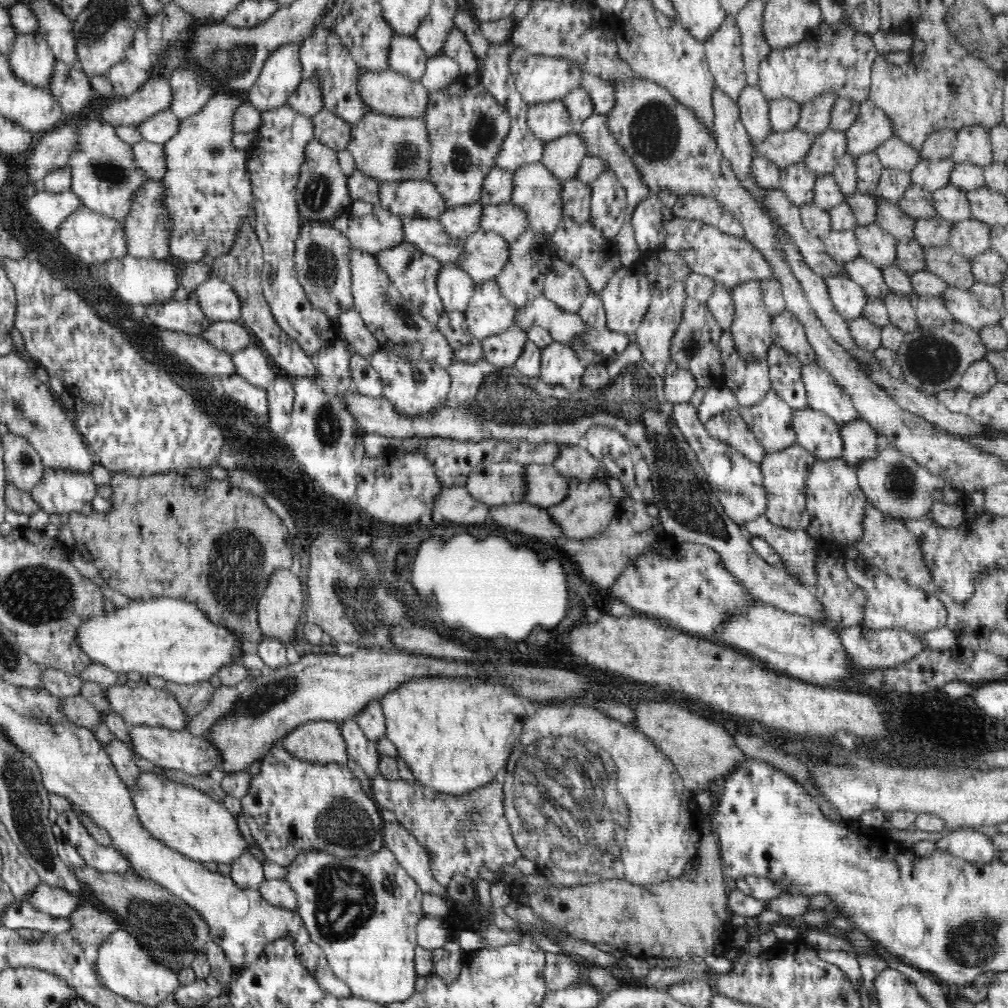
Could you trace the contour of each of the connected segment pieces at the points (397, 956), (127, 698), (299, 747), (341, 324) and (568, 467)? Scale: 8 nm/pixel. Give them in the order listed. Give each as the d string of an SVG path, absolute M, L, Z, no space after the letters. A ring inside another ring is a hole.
M386 846L368 858L336 858L325 852L302 852L286 866L286 881L296 893L296 912L308 929L310 938L322 947L330 970L346 983L351 996L375 1003L404 1002L416 990L416 928L426 915L421 906L424 893L417 882L400 866L395 854Z
M144 682L135 684L133 687L122 684L122 686L110 686L105 688L104 692L110 711L118 713L128 728L136 726L162 727L170 730L186 729L188 725L188 717L186 711L182 711L182 707L178 705L178 701L174 695L165 688L151 688Z
M329 721L308 722L291 730L278 745L304 761L346 765L347 748L339 727Z
M355 309L344 310L336 320L336 329L350 346L360 356L369 359L380 350L377 338L370 332L366 323Z
M577 445L561 446L552 465L562 476L578 478L581 482L594 481L595 474L606 469L598 459Z

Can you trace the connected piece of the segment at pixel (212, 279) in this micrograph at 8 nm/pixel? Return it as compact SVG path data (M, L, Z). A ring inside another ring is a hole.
M210 274L195 290L202 313L212 322L240 321L242 307L234 289L218 276Z

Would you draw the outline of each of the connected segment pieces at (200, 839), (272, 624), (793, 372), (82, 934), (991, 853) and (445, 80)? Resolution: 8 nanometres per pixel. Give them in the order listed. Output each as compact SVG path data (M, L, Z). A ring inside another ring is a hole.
M141 773L130 790L131 799L141 825L156 840L201 863L232 864L248 851L250 844L244 841L237 819L222 803L190 785L157 773Z
M274 570L262 598L258 598L257 619L263 636L276 638L284 645L292 643L295 640L298 622L303 619L302 608L304 594L298 575L292 574L289 570Z
M772 344L767 354L767 365L772 388L776 394L794 411L808 408L806 387L802 384L802 366L794 354Z
M94 901L78 907L67 917L70 921L70 930L67 933L81 945L90 964L96 961L98 946L112 932L122 928L114 915Z
M974 827L949 833L937 840L936 848L970 863L989 863L997 859L991 839Z
M438 54L428 58L420 81L431 93L447 89L460 75L460 67L454 59Z

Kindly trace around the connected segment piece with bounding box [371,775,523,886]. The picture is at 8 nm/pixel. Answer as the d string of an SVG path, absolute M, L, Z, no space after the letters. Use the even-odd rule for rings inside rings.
M380 775L371 780L371 787L373 798L380 808L392 810L397 822L407 828L427 850L434 878L442 886L450 886L454 874L474 880L480 877L478 871L481 866L501 874L503 864L513 864L523 856L514 842L504 814L503 779L495 779L464 796L450 796L424 787L420 782L412 785L402 779L392 781Z

